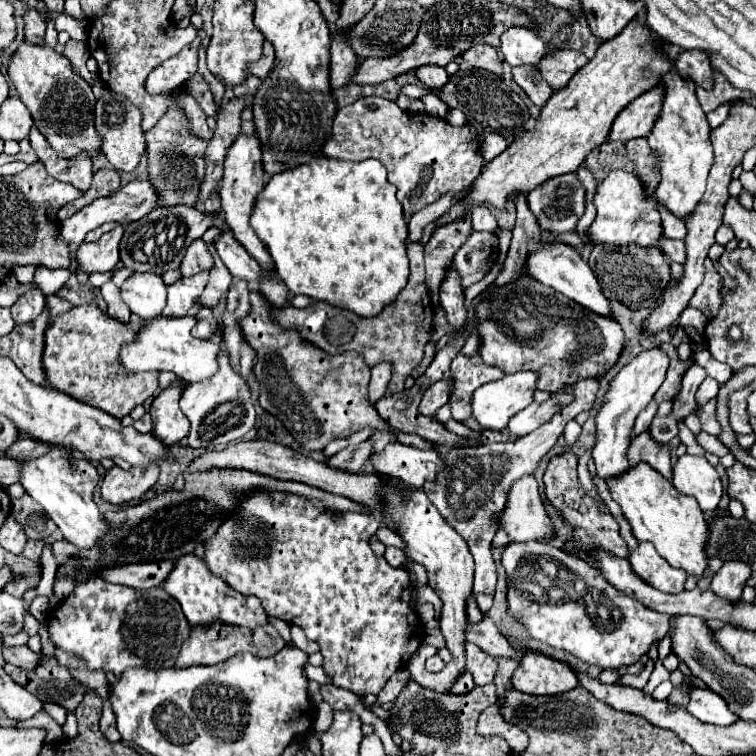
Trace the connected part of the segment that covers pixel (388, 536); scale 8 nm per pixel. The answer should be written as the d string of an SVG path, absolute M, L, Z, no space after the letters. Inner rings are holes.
M380 526L375 535L385 544L385 546L394 546L400 548L402 551L405 550L405 543L403 540L387 527Z

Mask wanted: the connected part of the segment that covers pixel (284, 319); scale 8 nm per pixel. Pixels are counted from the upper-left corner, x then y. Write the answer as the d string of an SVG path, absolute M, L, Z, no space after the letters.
M420 243L408 245L410 253L410 279L408 285L398 293L398 299L384 309L378 317L356 317L344 309L332 309L322 301L312 301L308 309L284 307L284 311L274 311L272 321L284 329L296 329L304 341L318 347L328 355L338 355L344 351L358 351L368 367L374 367L382 361L388 361L392 367L392 379L388 383L386 395L404 391L404 381L410 377L412 369L424 357L424 345L430 341L432 329L432 303L428 297L428 289L424 285L424 249Z

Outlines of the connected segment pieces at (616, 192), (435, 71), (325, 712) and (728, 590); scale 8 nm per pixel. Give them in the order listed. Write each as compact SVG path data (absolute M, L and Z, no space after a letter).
M612 171L598 187L596 197L596 219L590 229L590 239L592 243L614 243L614 245L628 245L628 243L638 243L638 245L658 245L662 237L662 219L658 213L658 201L654 195L648 195L644 191L644 183L634 171Z
M424 65L416 69L416 77L428 87L428 89L436 89L440 85L444 85L444 81L448 81L448 73L444 71L444 67L434 67L434 65Z
M320 703L318 705L318 713L316 713L316 723L314 723L314 727L318 729L318 731L324 731L326 727L328 727L328 723L330 723L330 717L332 717L332 707L328 705L328 703Z
M726 561L722 569L714 575L710 589L718 597L728 597L728 601L738 601L742 597L742 589L746 585L746 579L750 577L752 569L744 561Z

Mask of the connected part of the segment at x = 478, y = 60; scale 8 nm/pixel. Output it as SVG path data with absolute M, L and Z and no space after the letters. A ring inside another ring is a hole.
M476 45L476 47L468 49L468 53L464 53L464 63L468 63L470 67L486 69L486 71L502 77L502 63L498 59L496 49L492 49L490 45Z

